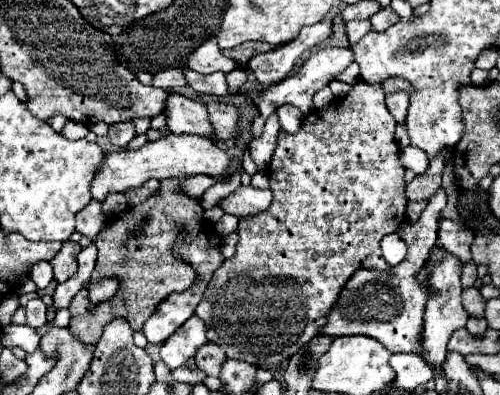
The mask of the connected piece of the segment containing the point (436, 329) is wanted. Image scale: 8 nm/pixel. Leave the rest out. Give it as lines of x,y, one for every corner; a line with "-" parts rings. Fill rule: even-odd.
444,251
446,255
436,261
436,267
432,269
430,275
430,287
432,287
432,297
426,305
426,317
424,317
424,335
422,335
422,345
426,349
426,363
430,367
440,369
442,361
446,357
446,345
450,335
460,329
466,327
466,319
468,313
464,311
462,303
460,303
460,293
462,293
462,283
460,283
460,259
448,251

